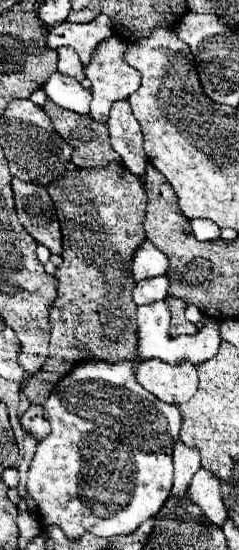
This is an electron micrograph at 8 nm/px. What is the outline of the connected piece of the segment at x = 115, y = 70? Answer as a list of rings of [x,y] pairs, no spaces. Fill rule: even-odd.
[[[111,35],[99,43],[95,53],[91,55],[91,63],[83,69],[85,77],[91,81],[91,93],[93,93],[93,101],[91,101],[88,115],[95,121],[105,123],[109,117],[111,105],[123,97],[129,97],[131,93],[135,93],[139,89],[139,71],[129,67],[123,61],[123,51],[125,51],[125,41],[121,37]]]

